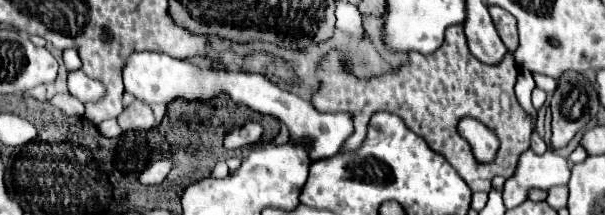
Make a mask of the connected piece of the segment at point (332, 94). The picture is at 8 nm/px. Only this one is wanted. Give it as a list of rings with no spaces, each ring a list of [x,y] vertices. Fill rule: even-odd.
[[[461,26],[447,28],[447,38],[435,54],[423,56],[411,52],[409,56],[411,64],[403,66],[401,72],[385,74],[373,80],[355,80],[349,76],[337,54],[329,54],[329,58],[321,62],[321,90],[313,96],[313,106],[319,112],[353,112],[355,116],[355,134],[343,144],[343,148],[359,148],[365,140],[369,118],[383,110],[397,114],[409,130],[419,134],[435,152],[441,152],[473,192],[489,192],[493,176],[511,178],[519,156],[531,148],[531,136],[535,132],[531,114],[519,106],[513,92],[517,78],[513,58],[507,56],[497,66],[481,64],[469,52]],[[467,116],[489,126],[489,130],[499,138],[499,150],[491,162],[481,164],[471,150],[471,144],[467,144],[467,140],[459,134],[459,122]]]

